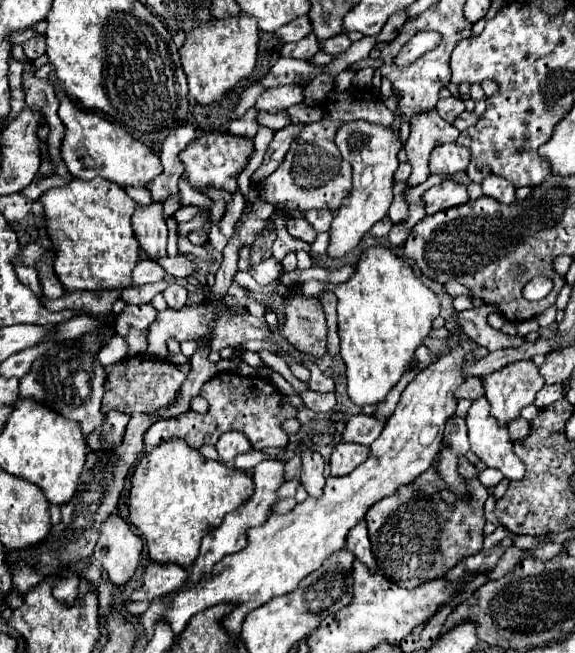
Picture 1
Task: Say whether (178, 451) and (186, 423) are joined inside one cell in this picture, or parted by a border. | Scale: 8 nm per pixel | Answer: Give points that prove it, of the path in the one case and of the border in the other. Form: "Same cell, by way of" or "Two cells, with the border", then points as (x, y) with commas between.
Two cells, with the border (145, 450), (154, 450), (159, 444), (174, 440), (175, 438), (180, 438), (180, 441), (185, 441), (192, 449), (198, 450)

